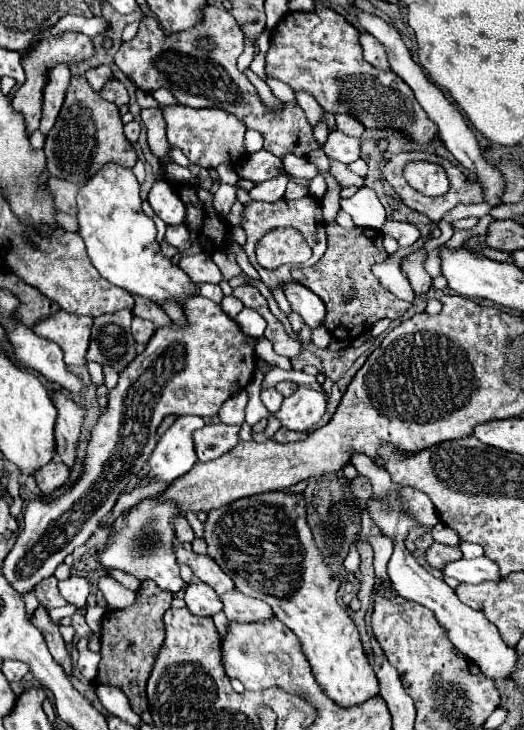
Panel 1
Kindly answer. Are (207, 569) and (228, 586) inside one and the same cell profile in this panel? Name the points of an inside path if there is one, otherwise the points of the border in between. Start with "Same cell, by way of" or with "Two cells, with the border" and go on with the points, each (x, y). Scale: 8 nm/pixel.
Same cell, by way of (218, 575)

